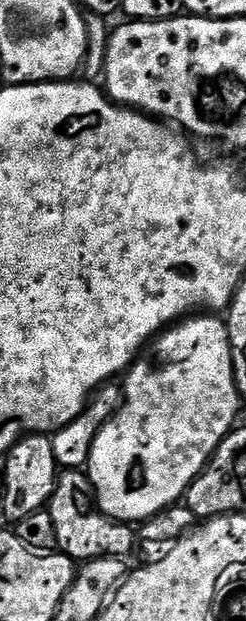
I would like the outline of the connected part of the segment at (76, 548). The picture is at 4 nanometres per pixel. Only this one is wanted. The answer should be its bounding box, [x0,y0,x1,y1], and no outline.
[48,470,136,562]

